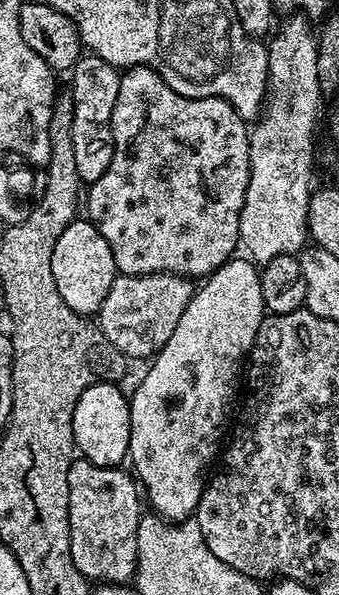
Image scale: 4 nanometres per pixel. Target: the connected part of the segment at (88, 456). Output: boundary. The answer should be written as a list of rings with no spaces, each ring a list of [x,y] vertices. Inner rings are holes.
[[[97,381],[82,391],[78,407],[74,407],[74,439],[79,456],[102,467],[116,467],[129,456],[130,401],[120,390],[121,386],[107,381]]]

